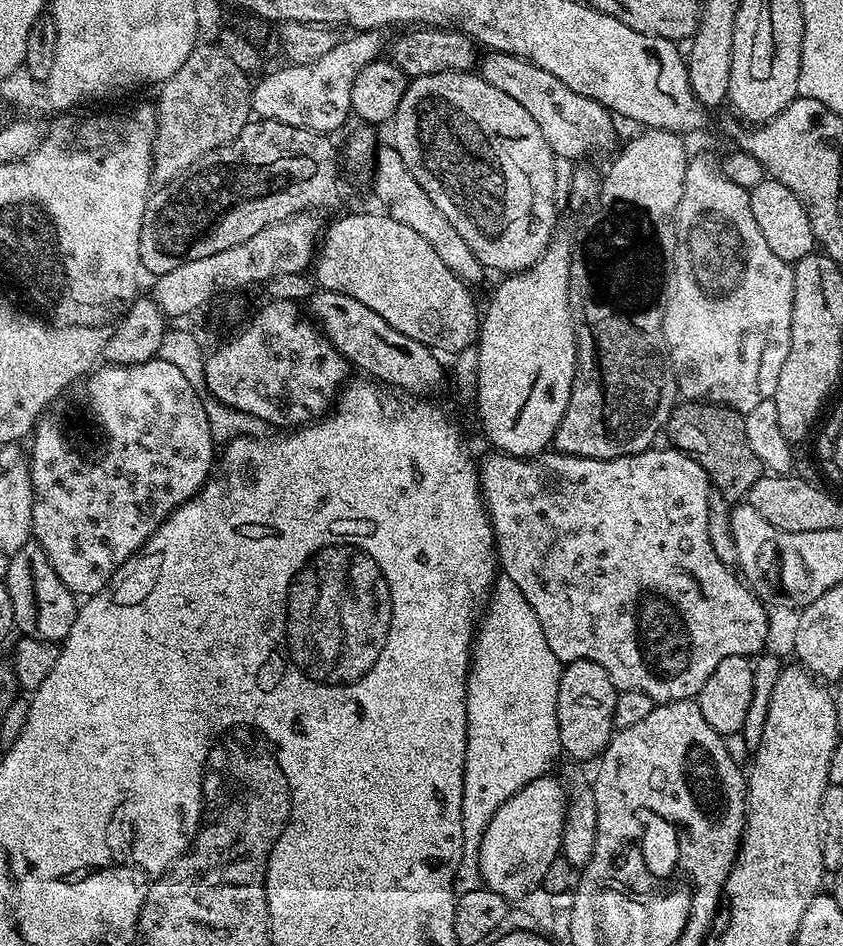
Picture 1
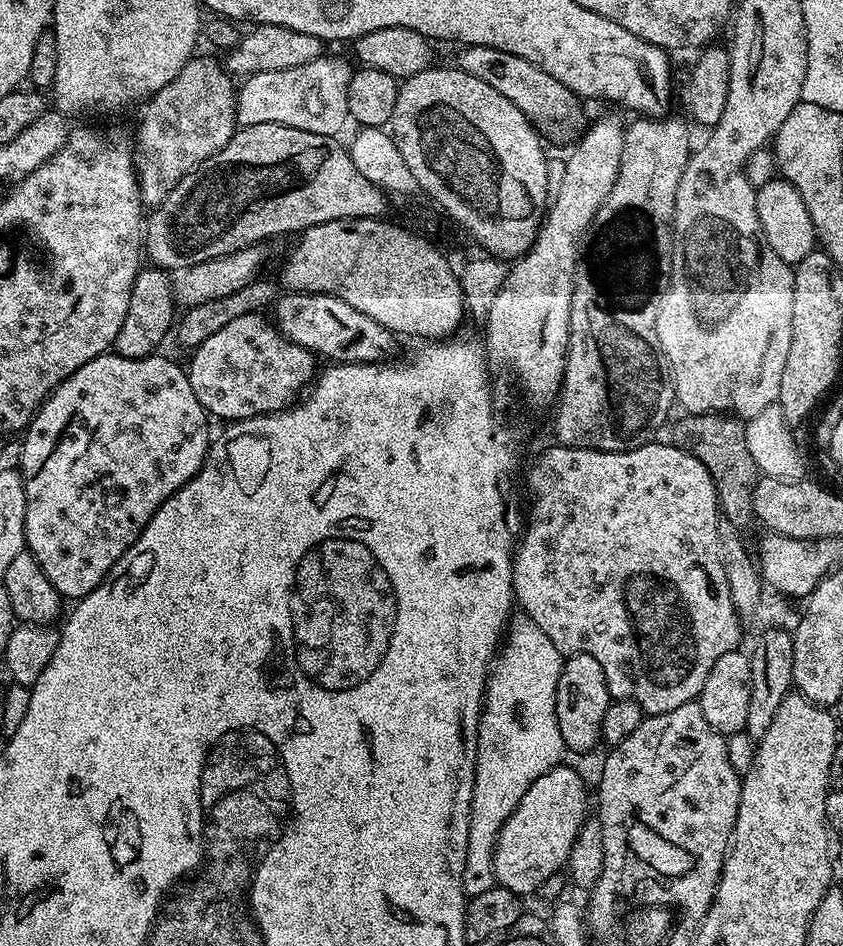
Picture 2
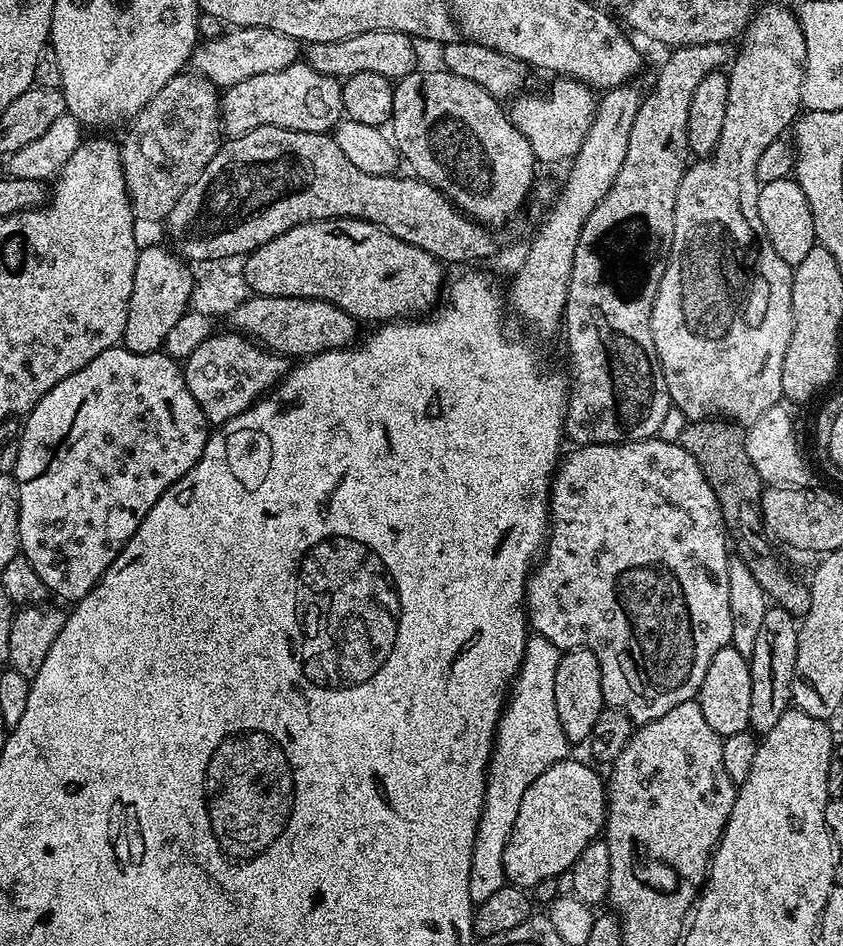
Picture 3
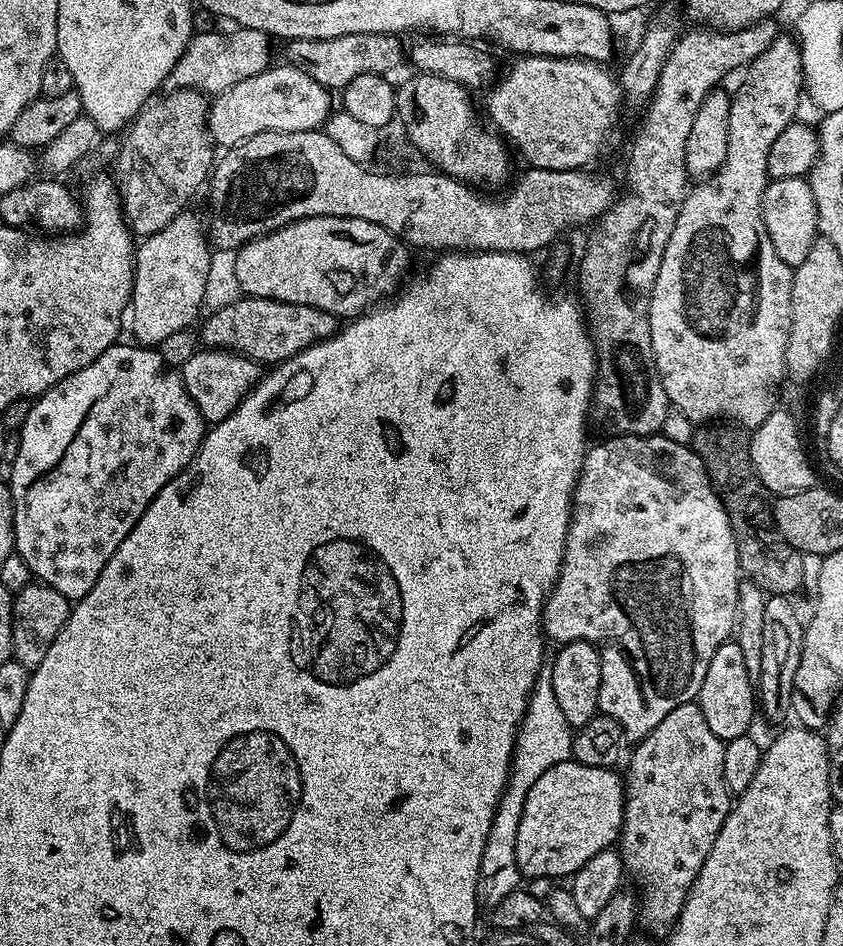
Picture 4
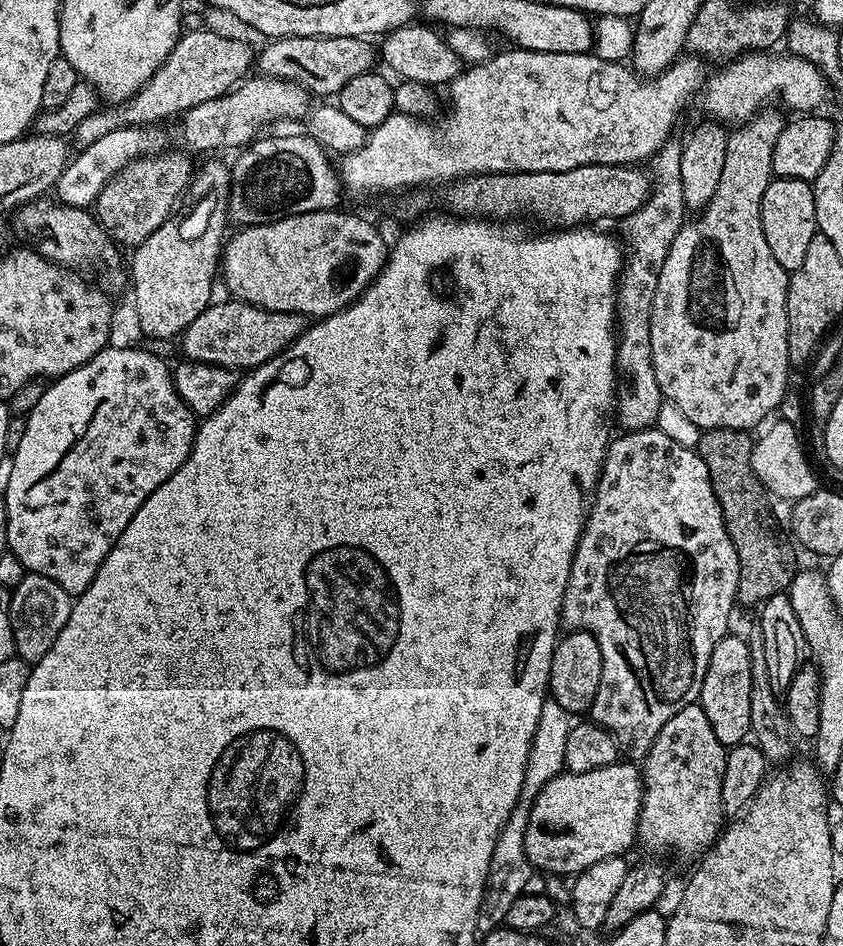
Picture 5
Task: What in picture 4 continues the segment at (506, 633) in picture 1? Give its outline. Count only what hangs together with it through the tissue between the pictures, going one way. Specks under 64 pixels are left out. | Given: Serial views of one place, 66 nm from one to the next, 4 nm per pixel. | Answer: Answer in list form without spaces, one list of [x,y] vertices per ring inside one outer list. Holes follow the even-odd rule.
[[[542,674],[528,697],[528,709],[516,732],[516,747],[512,749],[512,768],[508,772],[508,784],[496,807],[494,822],[486,838],[486,850],[482,850],[482,866],[478,874],[478,894],[476,903],[481,909],[491,910],[506,898],[515,888],[521,887],[520,867],[514,854],[514,842],[518,842],[518,822],[522,822],[522,806],[526,806],[526,794],[538,778],[550,766],[572,759],[572,737],[574,729],[566,722],[562,710],[558,707],[558,698],[554,698],[552,677]]]

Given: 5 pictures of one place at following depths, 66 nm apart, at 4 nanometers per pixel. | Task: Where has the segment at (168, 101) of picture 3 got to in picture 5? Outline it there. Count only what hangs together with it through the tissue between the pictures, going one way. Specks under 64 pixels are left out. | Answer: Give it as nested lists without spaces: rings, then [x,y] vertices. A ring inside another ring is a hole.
[[[160,155],[142,156],[127,164],[96,199],[94,205],[96,219],[113,241],[125,249],[128,247],[128,250],[132,250],[136,245],[146,242],[146,238],[150,238],[150,234],[154,234],[158,226],[168,221],[177,207],[176,199],[183,192],[185,195],[194,175],[194,164],[192,168],[187,155],[184,155],[185,157]]]

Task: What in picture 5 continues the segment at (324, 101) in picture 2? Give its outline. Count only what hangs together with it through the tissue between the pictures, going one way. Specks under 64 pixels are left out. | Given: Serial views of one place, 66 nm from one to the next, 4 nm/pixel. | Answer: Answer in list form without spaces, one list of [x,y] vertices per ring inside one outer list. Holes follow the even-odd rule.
[[[263,74],[254,76],[241,80],[232,91],[225,92],[210,102],[202,102],[183,113],[179,121],[180,136],[189,148],[189,153],[212,154],[215,153],[212,152],[215,148],[240,150],[257,139],[259,132],[256,131],[271,120],[296,120],[299,116],[300,119],[307,117],[310,111],[310,94],[302,85]]]

